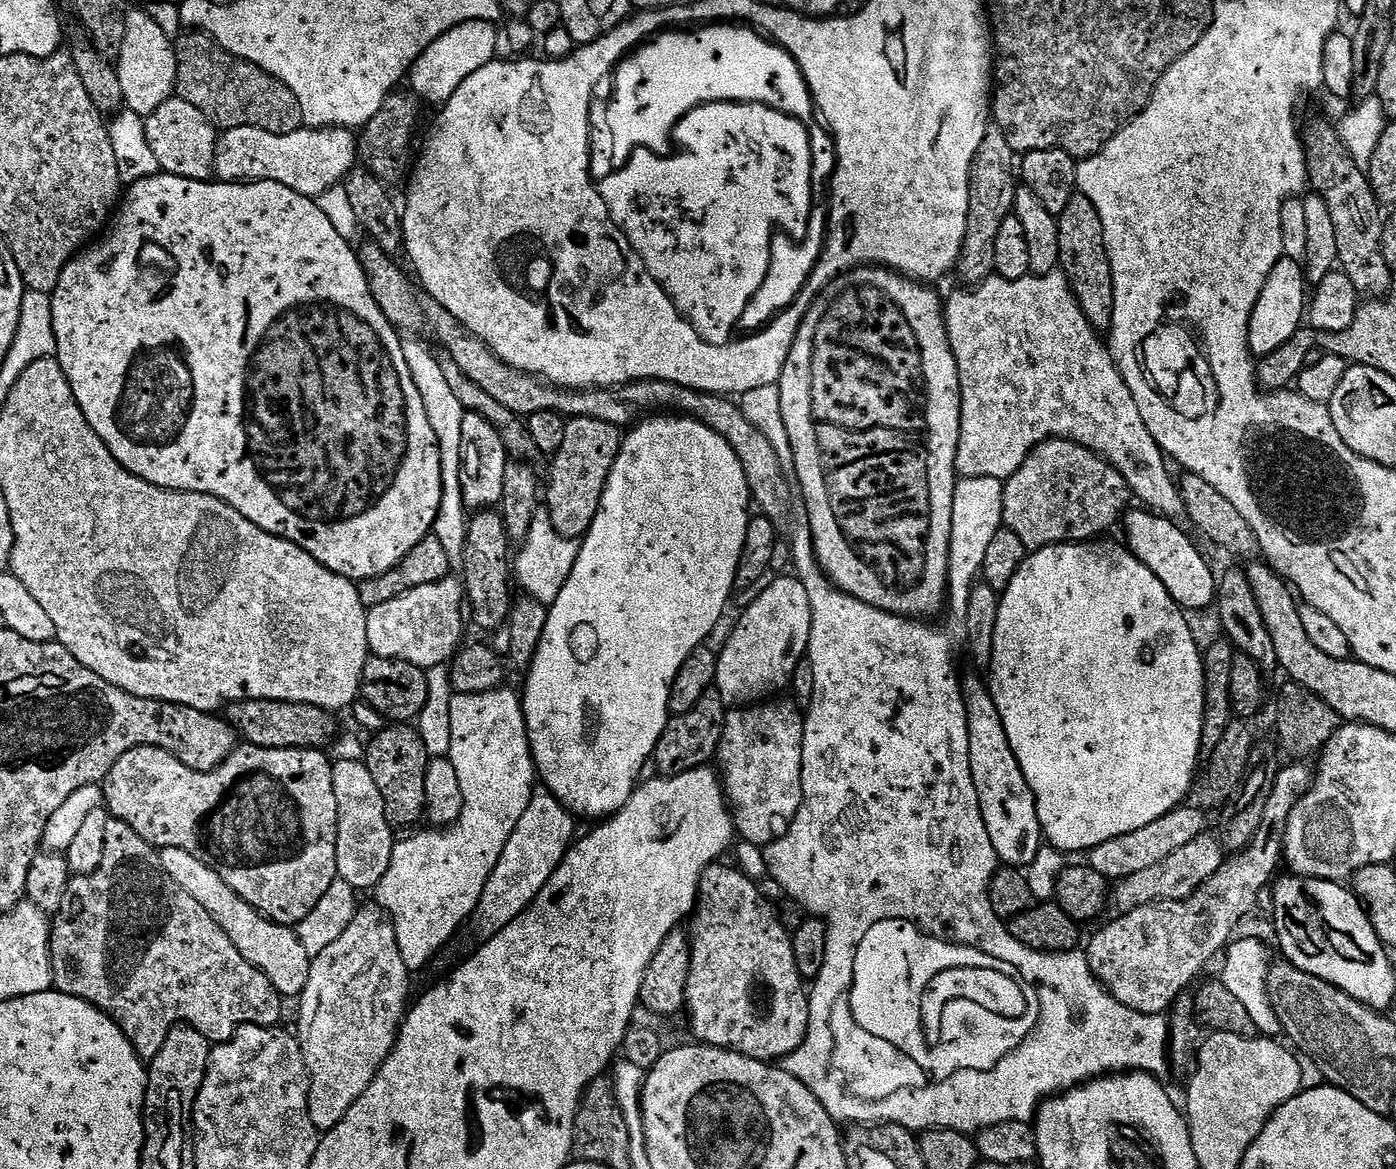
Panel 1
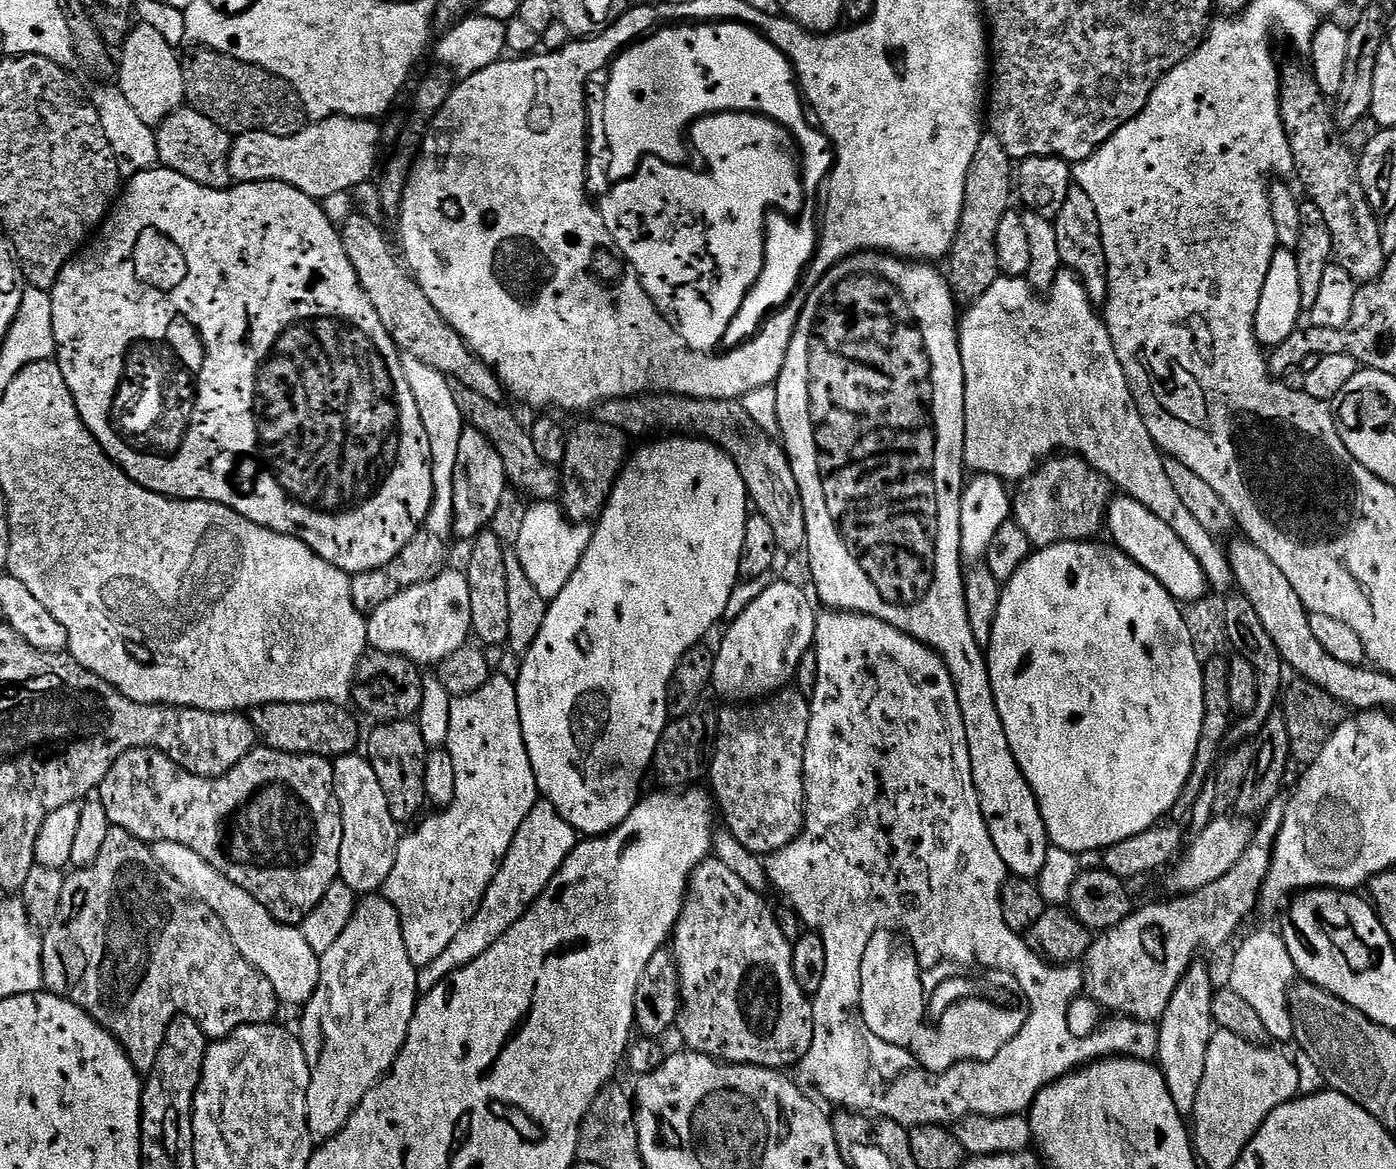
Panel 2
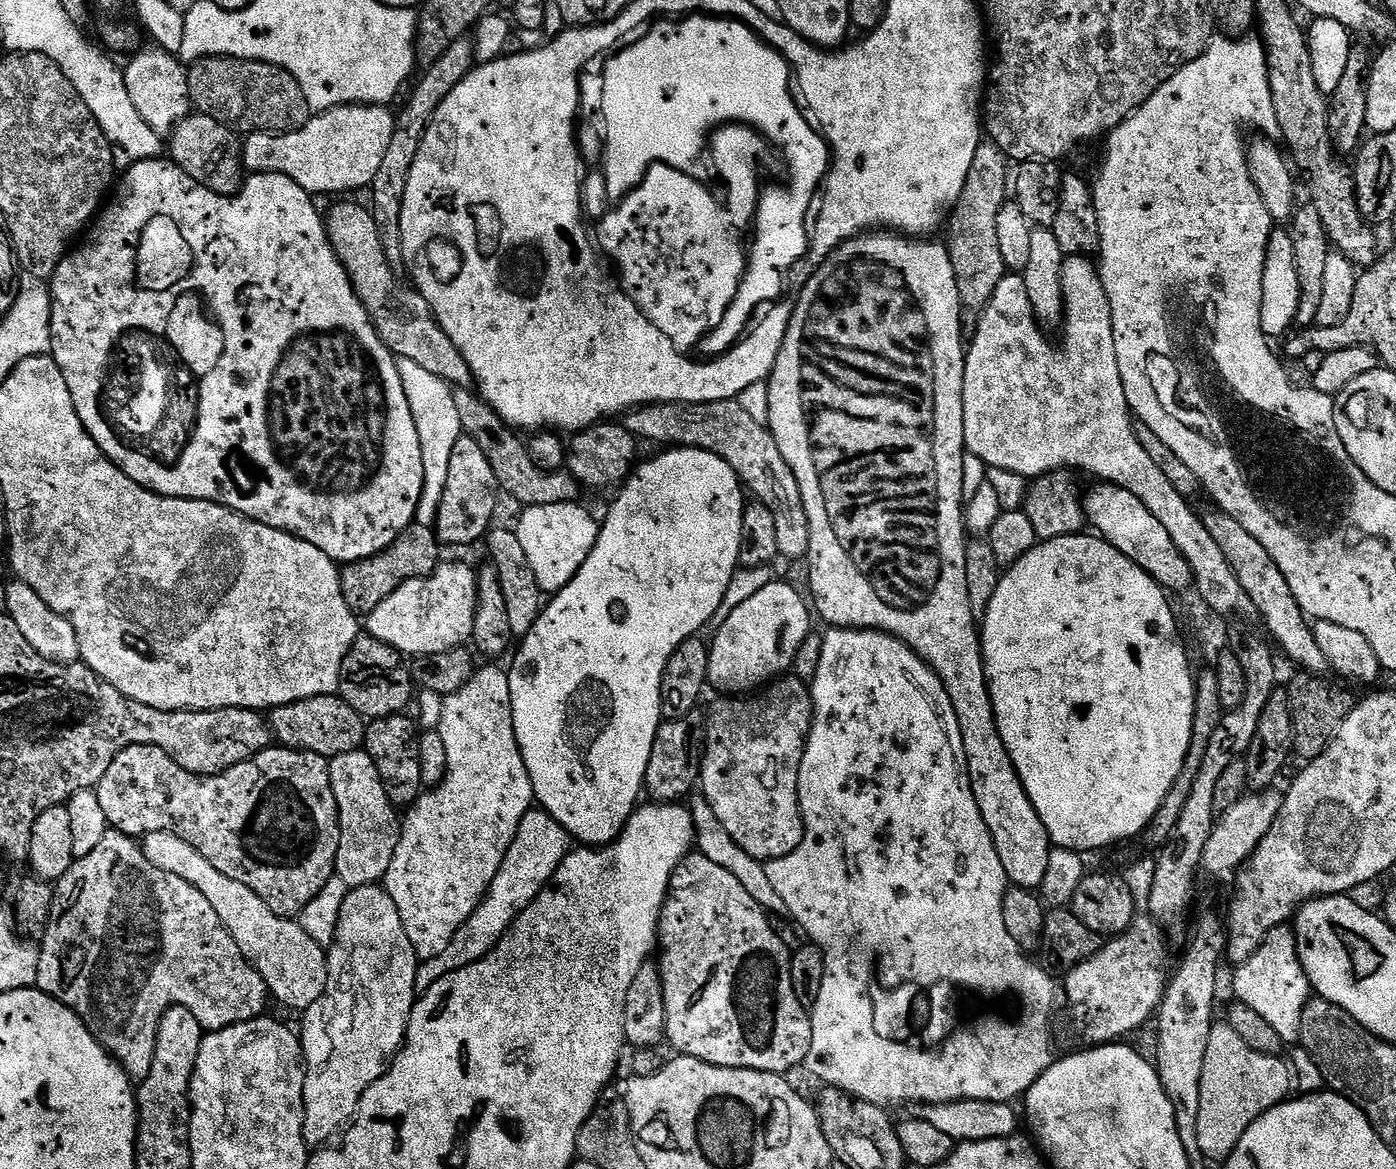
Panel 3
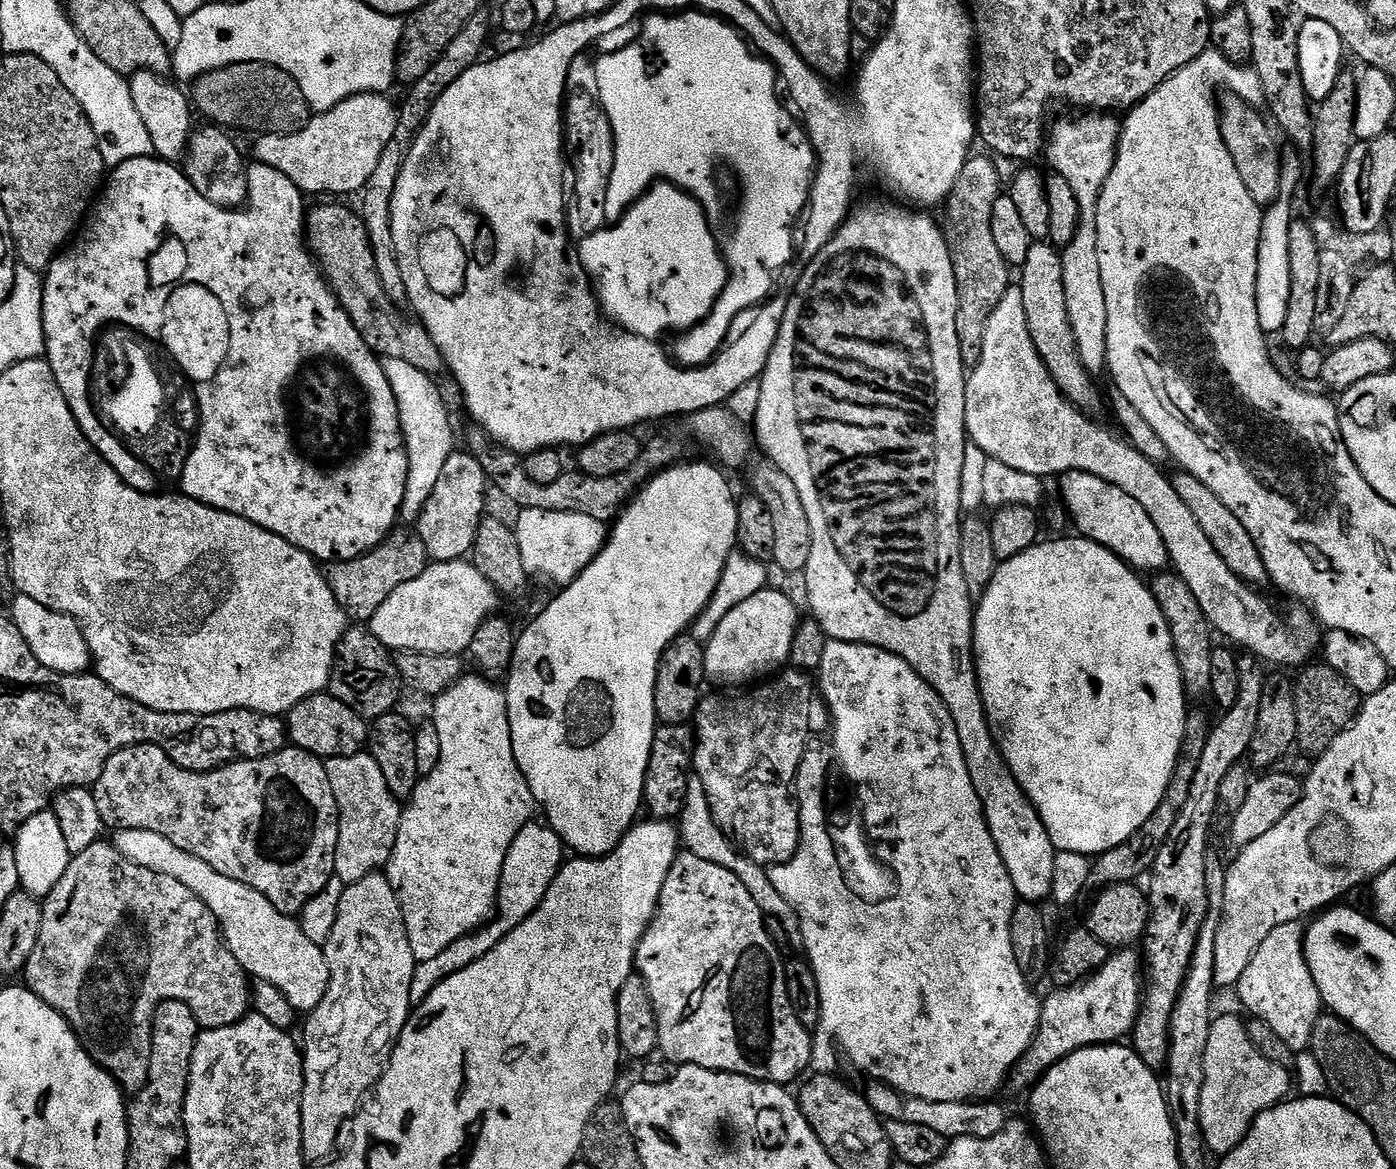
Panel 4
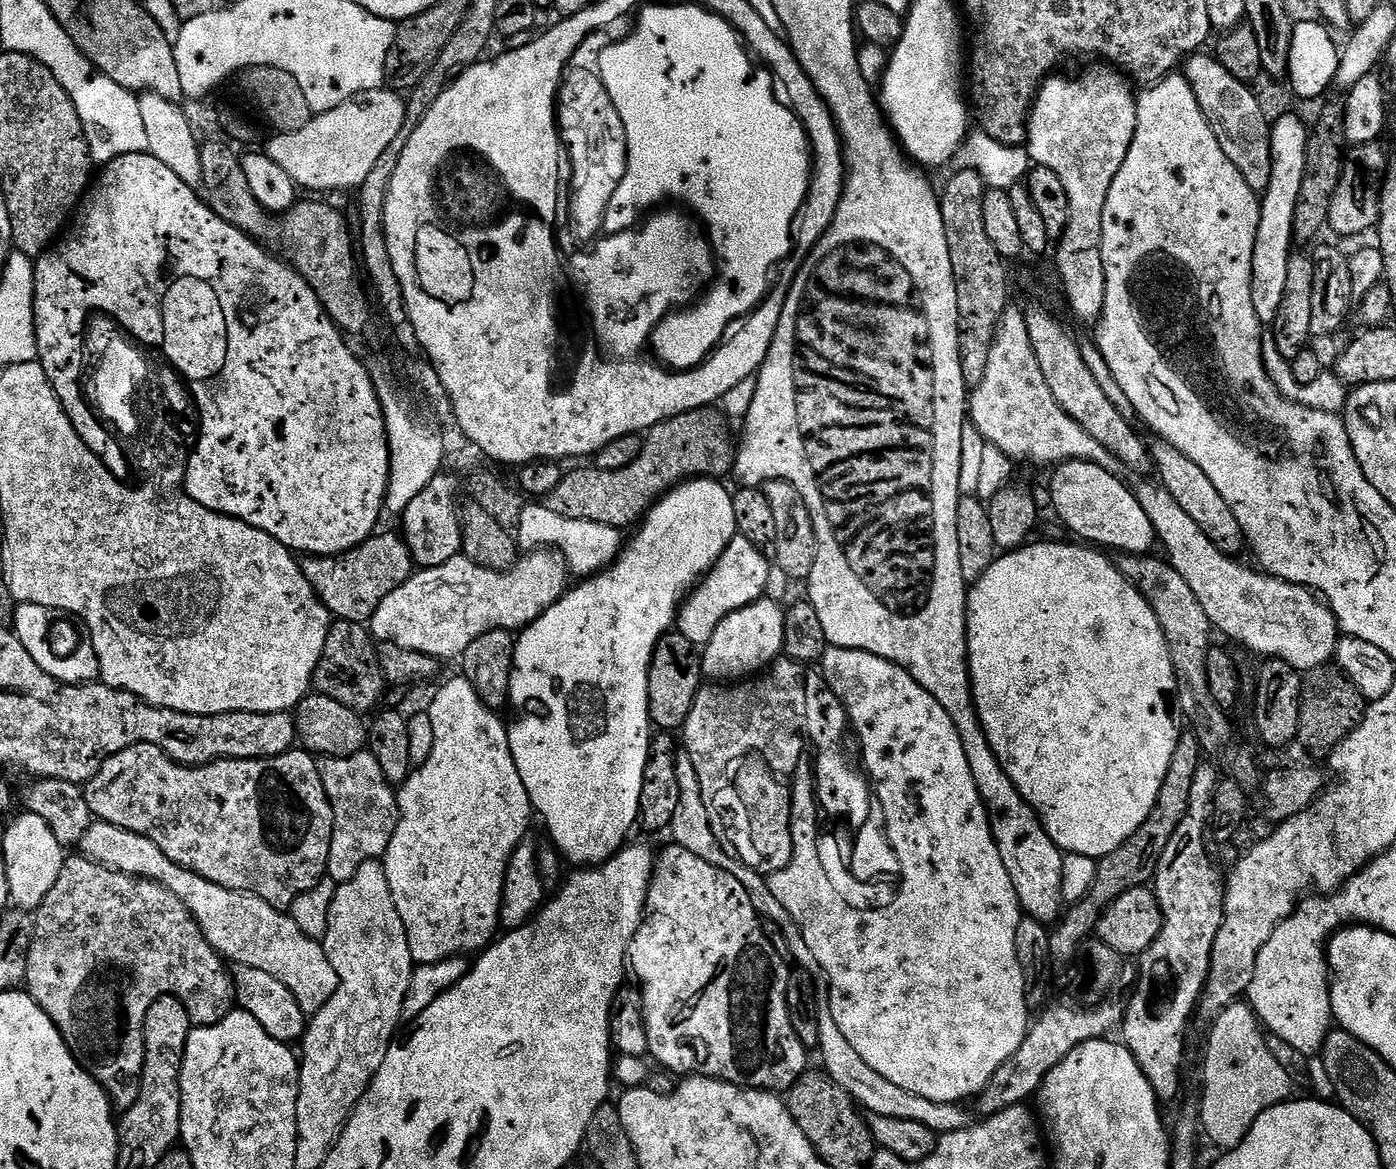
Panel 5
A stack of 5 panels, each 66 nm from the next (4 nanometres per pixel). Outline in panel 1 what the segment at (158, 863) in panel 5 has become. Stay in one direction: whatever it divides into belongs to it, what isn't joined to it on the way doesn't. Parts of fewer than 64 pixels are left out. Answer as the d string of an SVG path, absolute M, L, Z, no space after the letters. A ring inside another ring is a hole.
M162 848L159 849L159 854L162 870L166 870L166 874L174 878L174 882L182 885L186 894L194 898L194 902L206 906L206 910L220 923L222 930L226 930L230 942L238 946L242 958L262 970L262 974L266 974L266 978L274 982L281 997L296 998L306 990L312 957L306 954L306 946L302 946L299 936L289 925L275 924L267 916L257 912L237 892L230 890L224 879L210 870L210 866L206 866L206 862L194 858L194 854L177 848Z

